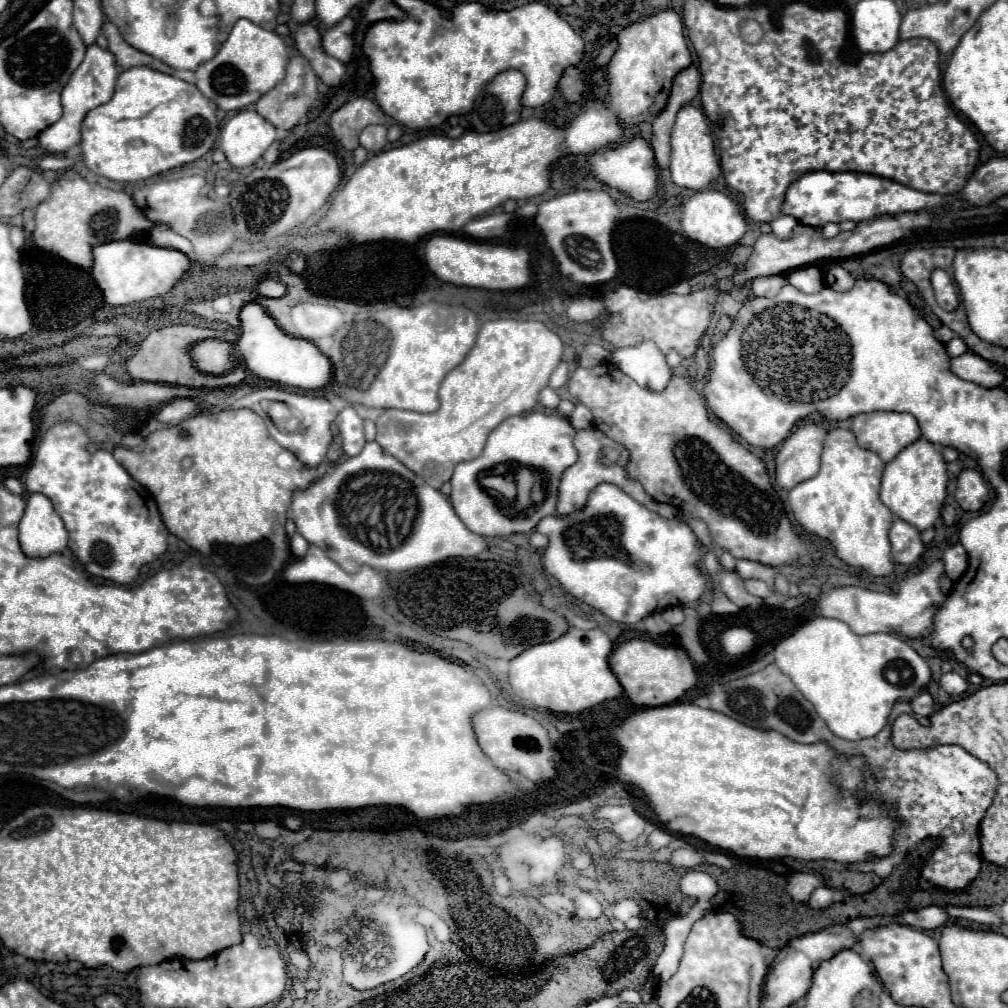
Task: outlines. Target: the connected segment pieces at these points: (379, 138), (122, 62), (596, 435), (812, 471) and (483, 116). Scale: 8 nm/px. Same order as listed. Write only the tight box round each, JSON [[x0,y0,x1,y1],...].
[[360,126,386,152],[102,22,174,74],[556,428,678,518],[776,422,826,490],[470,70,526,132]]

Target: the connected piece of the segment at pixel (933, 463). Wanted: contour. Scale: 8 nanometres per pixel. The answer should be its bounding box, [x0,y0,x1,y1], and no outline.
[880,438,946,530]

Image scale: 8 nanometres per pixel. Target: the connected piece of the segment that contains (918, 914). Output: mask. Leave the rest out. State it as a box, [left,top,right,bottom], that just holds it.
[902,906,948,930]

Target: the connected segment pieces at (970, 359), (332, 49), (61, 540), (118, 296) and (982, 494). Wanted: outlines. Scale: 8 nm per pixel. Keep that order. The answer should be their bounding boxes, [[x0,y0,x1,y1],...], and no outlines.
[[950,352,1004,388],[322,16,354,64],[20,494,68,558],[92,238,190,306],[954,468,990,512]]

